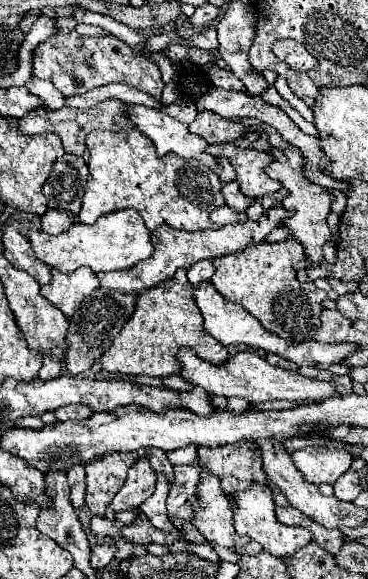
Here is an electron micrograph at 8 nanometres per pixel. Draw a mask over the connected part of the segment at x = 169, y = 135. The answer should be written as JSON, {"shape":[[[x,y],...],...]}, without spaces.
{"shape":[[[126,105],[124,107],[126,117],[146,135],[154,141],[158,155],[176,153],[180,157],[192,157],[200,163],[214,169],[218,163],[212,155],[206,153],[208,143],[200,139],[198,135],[192,135],[188,131],[188,125],[180,123],[178,119],[166,115],[164,111],[142,107],[142,105]]]}

